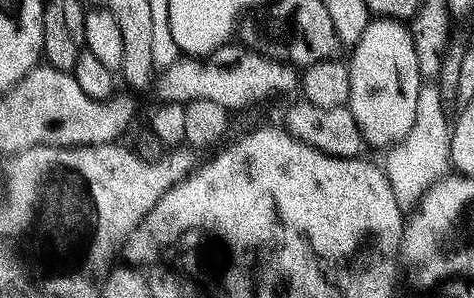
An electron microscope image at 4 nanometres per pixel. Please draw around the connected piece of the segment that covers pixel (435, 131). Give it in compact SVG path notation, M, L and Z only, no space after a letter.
M436 86L420 88L417 101L417 113L414 114L414 123L402 142L396 144L388 152L385 170L390 188L393 189L394 199L399 207L404 209L414 208L425 192L444 178L450 170L452 155L450 153L451 127L443 107L445 102L442 90Z

